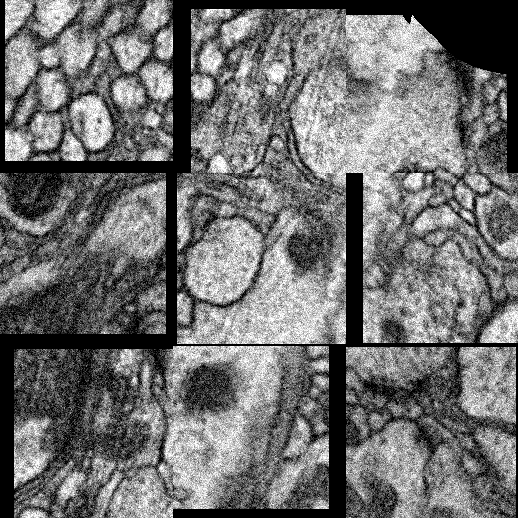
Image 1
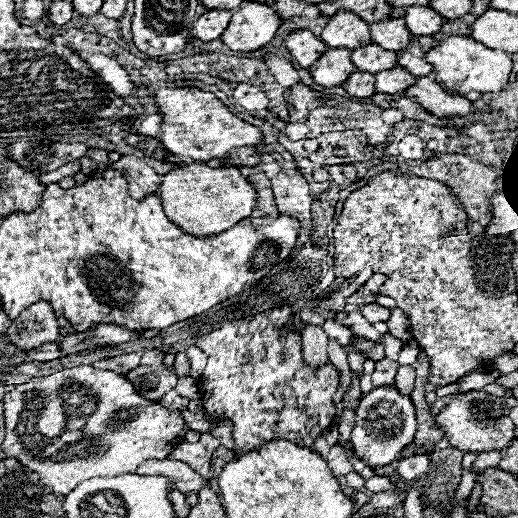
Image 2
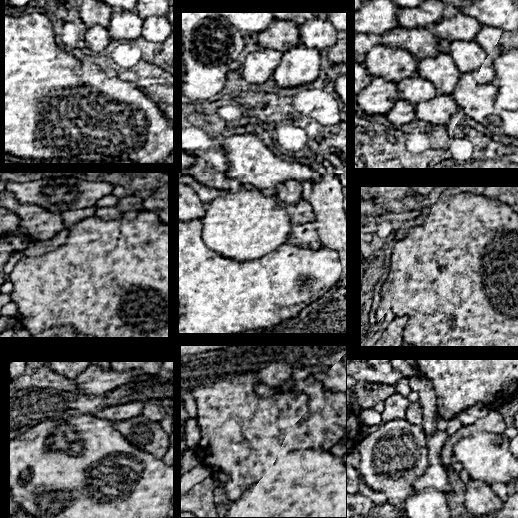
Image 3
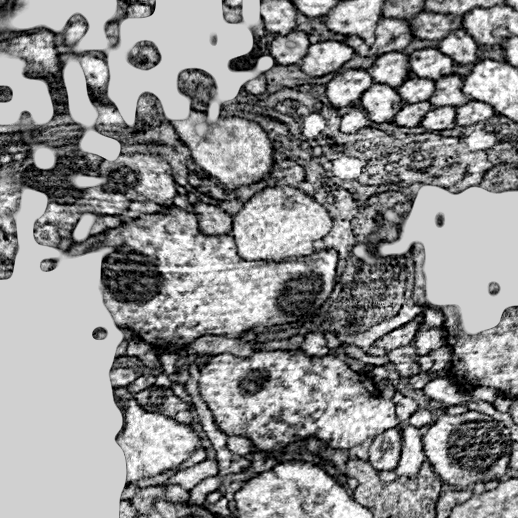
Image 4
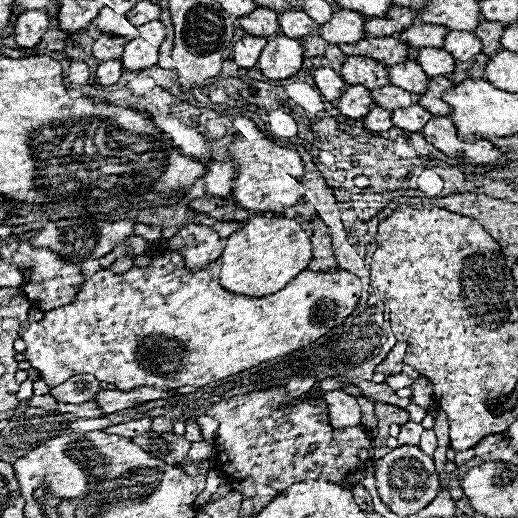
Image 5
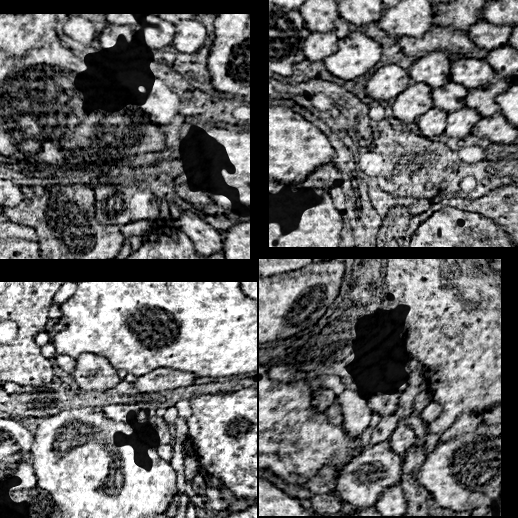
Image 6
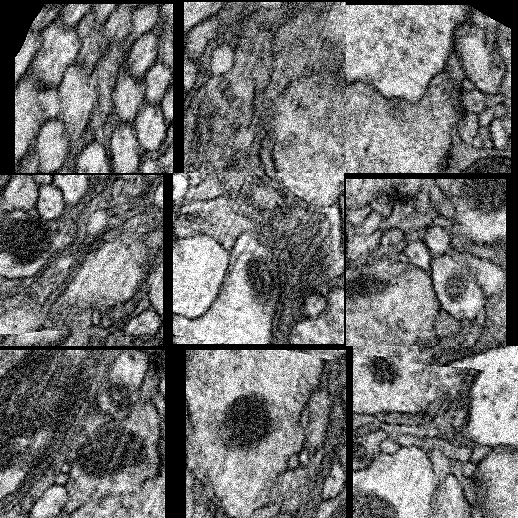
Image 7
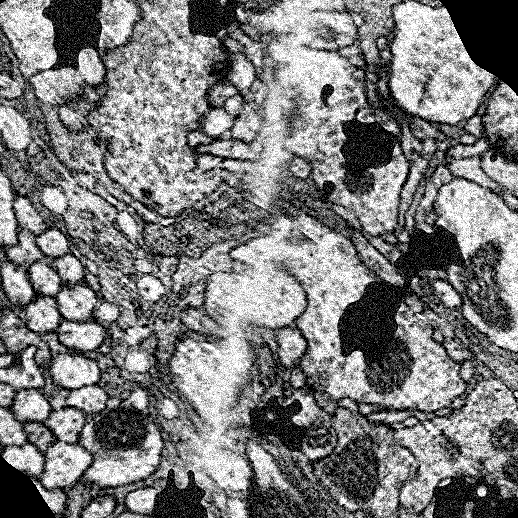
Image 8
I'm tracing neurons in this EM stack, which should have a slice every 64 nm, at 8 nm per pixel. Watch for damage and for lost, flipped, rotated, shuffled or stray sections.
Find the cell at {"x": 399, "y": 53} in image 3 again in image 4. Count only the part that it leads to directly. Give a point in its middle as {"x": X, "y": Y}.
{"x": 391, "y": 71}

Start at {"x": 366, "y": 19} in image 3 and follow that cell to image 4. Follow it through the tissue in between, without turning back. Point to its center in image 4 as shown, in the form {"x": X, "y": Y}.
{"x": 360, "y": 16}

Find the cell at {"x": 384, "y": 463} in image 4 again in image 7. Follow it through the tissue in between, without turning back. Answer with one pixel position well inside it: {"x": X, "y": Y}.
{"x": 461, "y": 294}

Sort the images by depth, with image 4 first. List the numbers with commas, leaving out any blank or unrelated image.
4, 8, 7, 6, 1, 2, 5, 3

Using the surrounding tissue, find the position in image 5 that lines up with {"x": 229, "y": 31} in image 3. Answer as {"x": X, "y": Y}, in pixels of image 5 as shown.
{"x": 220, "y": 14}

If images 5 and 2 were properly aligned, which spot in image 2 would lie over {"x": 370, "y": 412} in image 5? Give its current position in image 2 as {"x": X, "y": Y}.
{"x": 342, "y": 349}

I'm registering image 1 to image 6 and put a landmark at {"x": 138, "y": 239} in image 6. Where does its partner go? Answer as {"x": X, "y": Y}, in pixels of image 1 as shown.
{"x": 157, "y": 376}

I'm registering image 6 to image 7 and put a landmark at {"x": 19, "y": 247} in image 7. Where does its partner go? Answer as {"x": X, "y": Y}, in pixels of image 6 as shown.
{"x": 245, "y": 62}

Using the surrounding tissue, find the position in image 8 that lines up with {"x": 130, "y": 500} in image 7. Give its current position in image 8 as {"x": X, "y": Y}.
{"x": 405, "y": 462}

